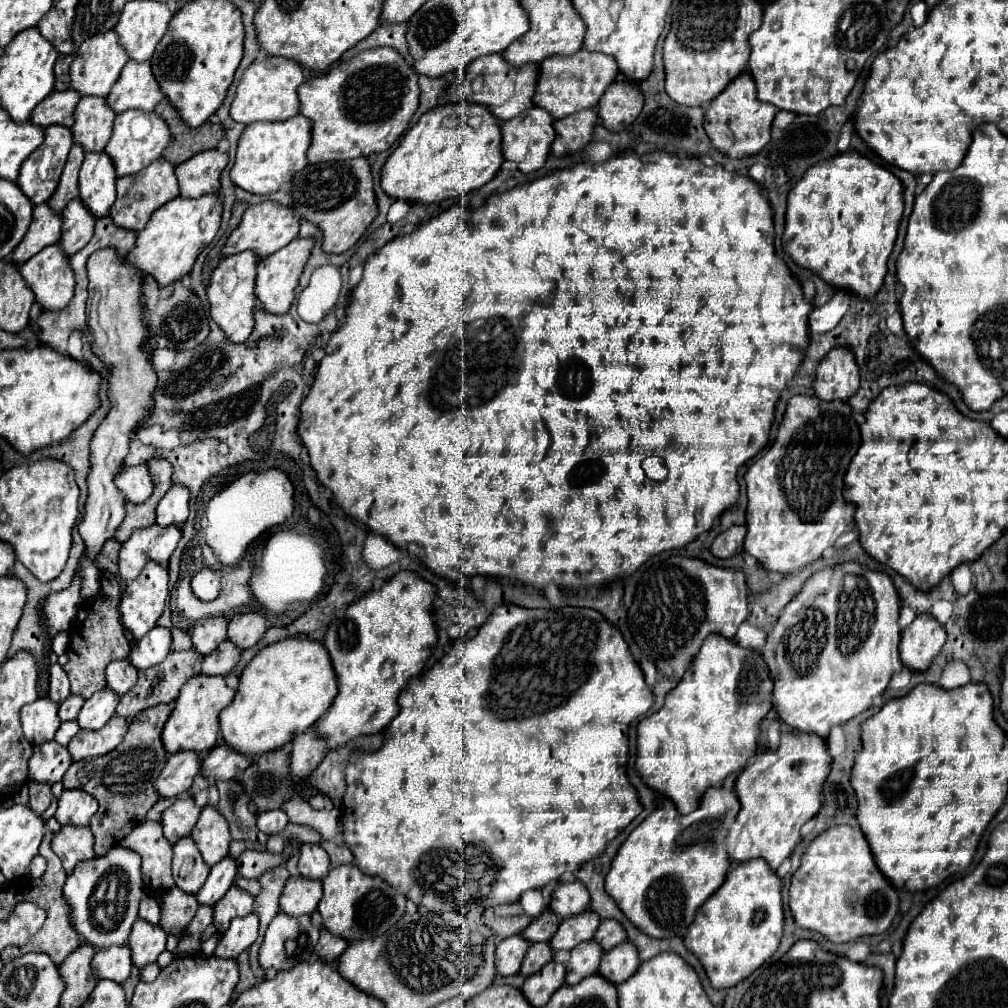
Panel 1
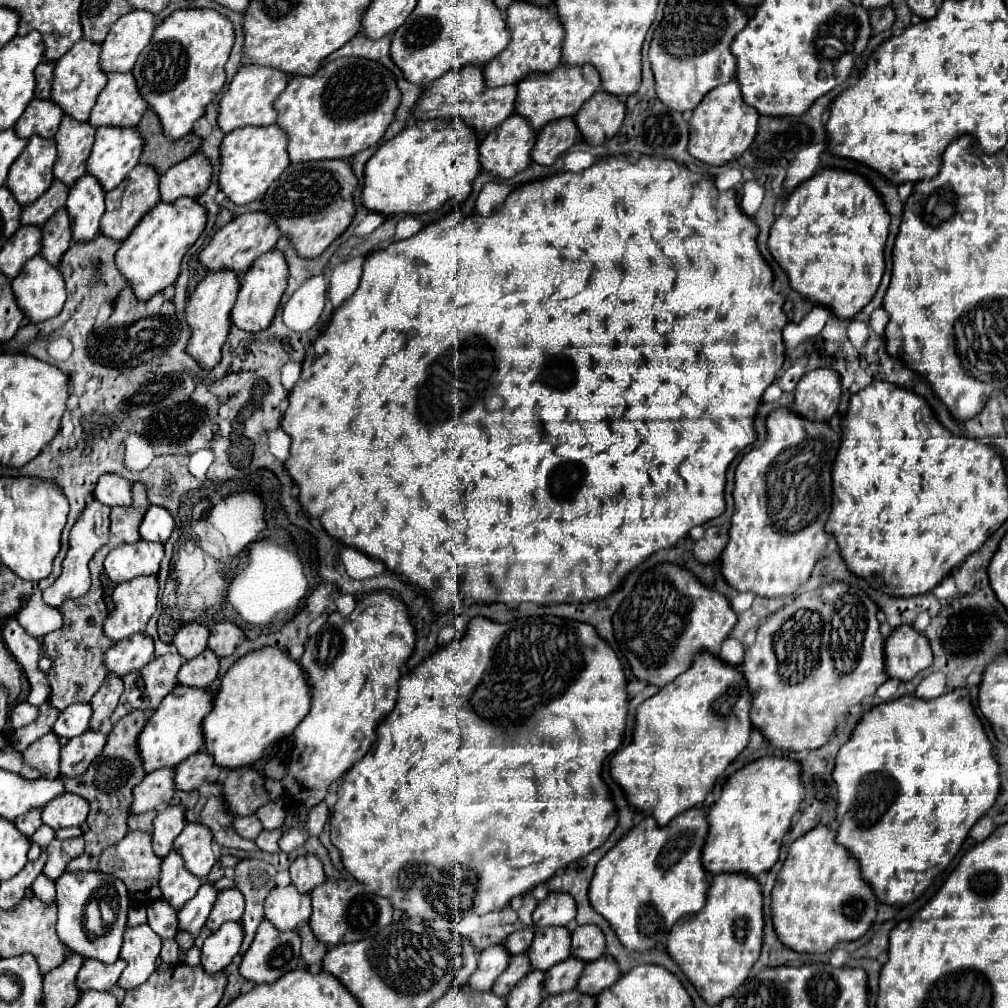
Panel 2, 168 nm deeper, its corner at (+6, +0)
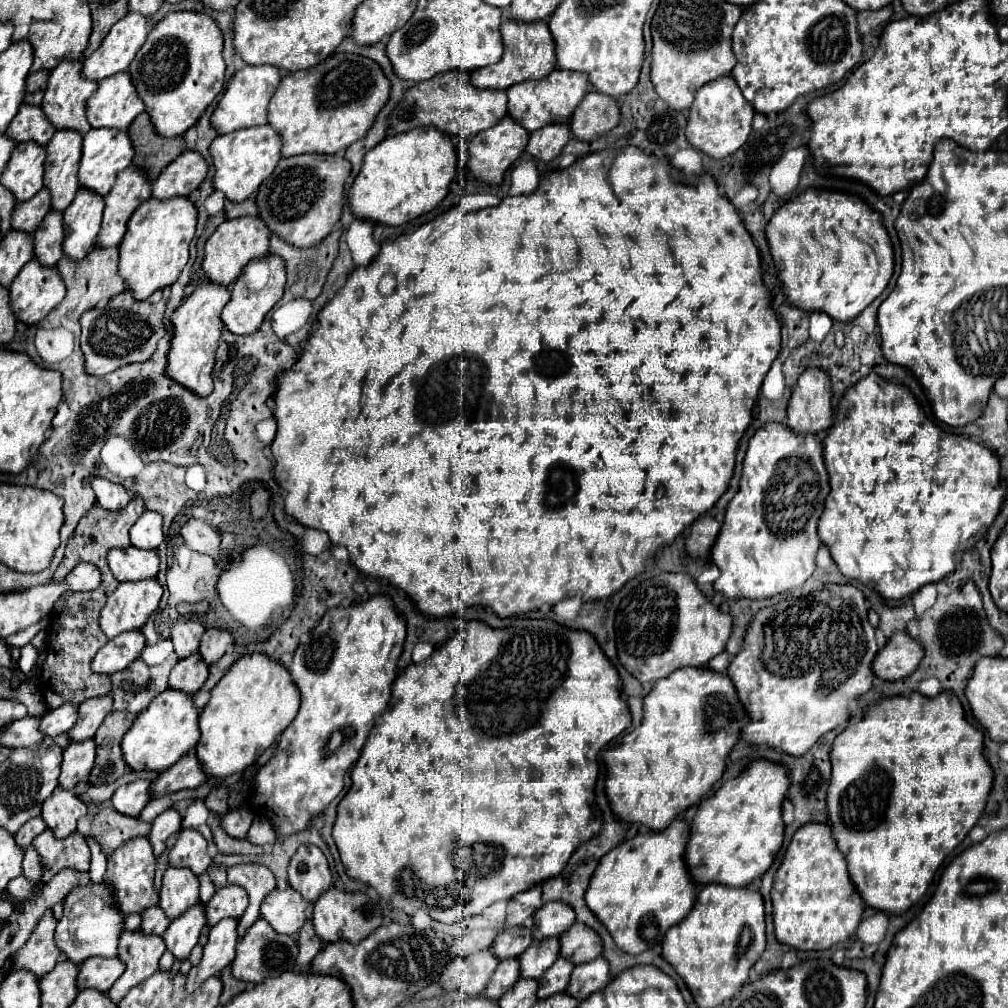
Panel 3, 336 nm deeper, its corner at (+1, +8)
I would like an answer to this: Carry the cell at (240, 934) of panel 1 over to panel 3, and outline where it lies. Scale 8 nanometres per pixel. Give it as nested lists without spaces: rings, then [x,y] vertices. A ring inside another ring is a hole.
[[[222,919],[222,923],[216,923],[210,929],[208,943],[204,945],[204,955],[200,963],[194,965],[188,973],[188,983],[186,983],[188,991],[194,991],[202,981],[220,973],[226,965],[234,961],[238,945],[236,927],[238,927],[236,919]]]

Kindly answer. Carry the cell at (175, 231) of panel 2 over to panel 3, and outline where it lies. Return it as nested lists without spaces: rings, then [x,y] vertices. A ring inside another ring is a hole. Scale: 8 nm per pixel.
[[[188,197],[144,201],[128,221],[128,231],[120,243],[120,265],[118,273],[126,281],[128,289],[134,291],[138,301],[146,299],[156,289],[172,285],[188,263],[188,245],[196,233],[198,211]]]

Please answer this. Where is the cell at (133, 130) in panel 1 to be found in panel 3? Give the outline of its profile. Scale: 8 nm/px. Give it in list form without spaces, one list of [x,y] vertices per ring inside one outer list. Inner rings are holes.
[[[90,129],[84,135],[78,181],[82,187],[106,195],[114,185],[116,175],[132,163],[132,157],[134,157],[134,145],[130,143],[130,139],[126,139],[126,129]]]

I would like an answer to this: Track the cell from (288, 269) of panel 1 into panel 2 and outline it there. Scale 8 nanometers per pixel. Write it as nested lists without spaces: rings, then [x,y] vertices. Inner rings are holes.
[[[273,249],[269,253],[263,253],[251,265],[251,269],[241,277],[241,289],[239,289],[237,301],[233,305],[233,311],[231,311],[231,323],[237,329],[249,331],[249,333],[257,333],[257,331],[267,329],[271,325],[273,317],[275,317],[281,295],[285,291],[287,275],[289,275],[289,269],[285,267],[285,259],[281,259],[281,253],[277,249]]]

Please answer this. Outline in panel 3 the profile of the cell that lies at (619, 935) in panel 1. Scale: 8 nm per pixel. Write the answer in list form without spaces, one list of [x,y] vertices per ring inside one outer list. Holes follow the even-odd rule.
[[[574,923],[568,931],[560,935],[560,951],[562,957],[572,963],[586,963],[596,959],[602,953],[602,939],[590,931],[590,927],[582,927],[582,923]]]

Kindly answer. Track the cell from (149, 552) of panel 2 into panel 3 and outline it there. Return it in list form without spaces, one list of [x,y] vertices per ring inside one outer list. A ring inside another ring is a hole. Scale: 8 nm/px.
[[[130,545],[126,549],[110,549],[108,565],[118,581],[140,581],[156,577],[160,559],[156,551],[142,551]]]

